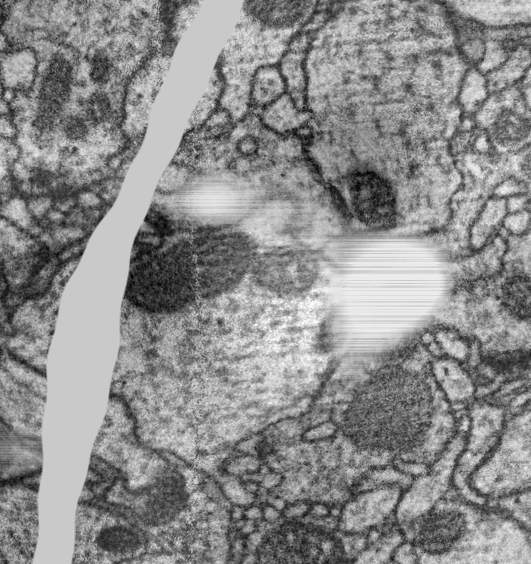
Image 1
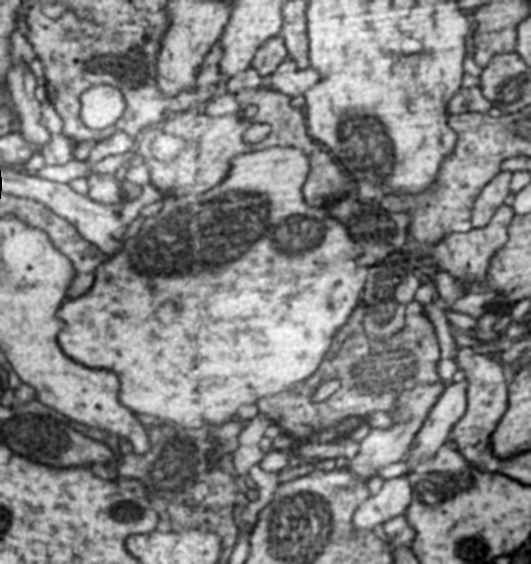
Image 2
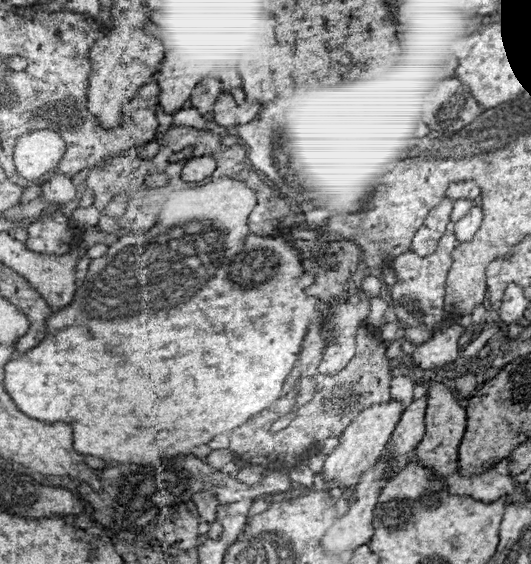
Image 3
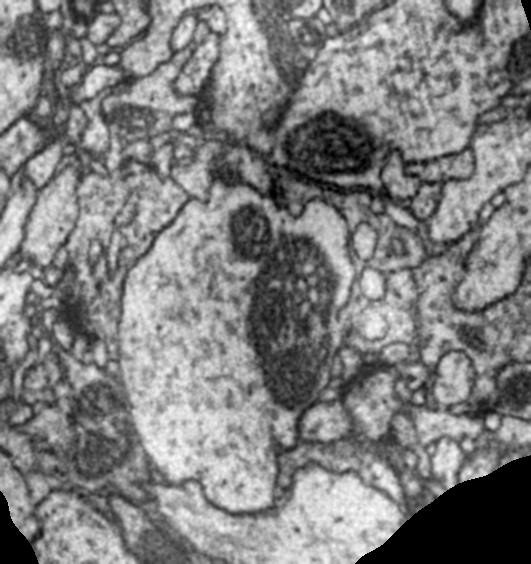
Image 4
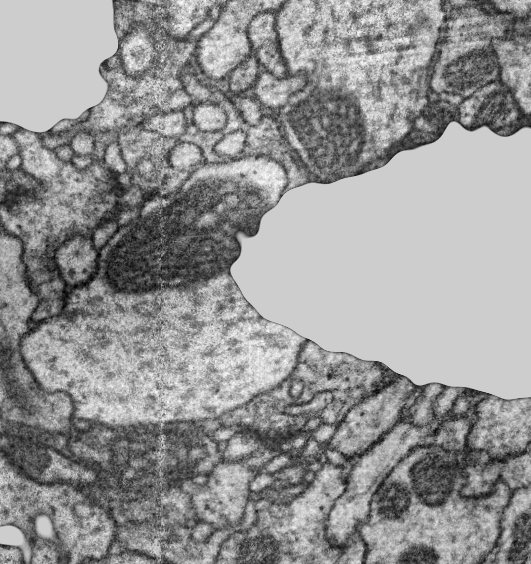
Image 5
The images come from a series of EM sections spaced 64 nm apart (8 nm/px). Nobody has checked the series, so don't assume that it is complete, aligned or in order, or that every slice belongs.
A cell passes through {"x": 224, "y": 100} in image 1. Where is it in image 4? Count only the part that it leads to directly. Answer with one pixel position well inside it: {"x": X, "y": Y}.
{"x": 501, "y": 150}

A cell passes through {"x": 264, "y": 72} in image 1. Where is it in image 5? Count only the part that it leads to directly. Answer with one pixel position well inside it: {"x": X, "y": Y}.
{"x": 243, "y": 78}

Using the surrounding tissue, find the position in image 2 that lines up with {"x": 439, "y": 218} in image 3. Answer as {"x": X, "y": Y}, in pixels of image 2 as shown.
{"x": 496, "y": 196}

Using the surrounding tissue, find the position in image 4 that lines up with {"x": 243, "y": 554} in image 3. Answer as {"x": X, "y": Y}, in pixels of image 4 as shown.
{"x": 1, "y": 380}

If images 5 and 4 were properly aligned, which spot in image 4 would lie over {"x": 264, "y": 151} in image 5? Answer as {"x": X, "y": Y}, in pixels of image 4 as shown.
{"x": 346, "y": 209}

